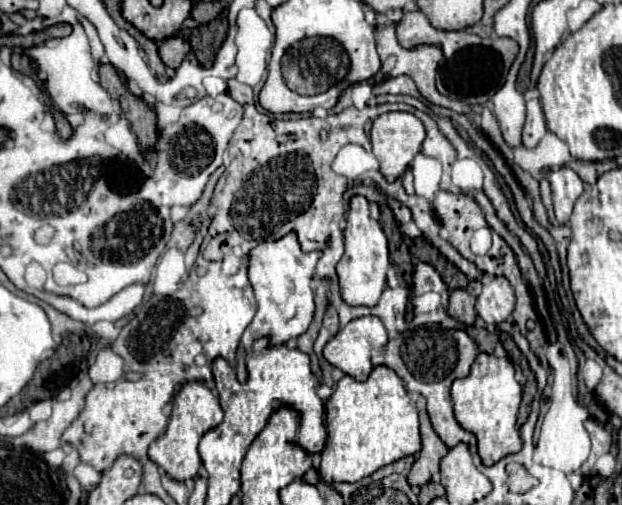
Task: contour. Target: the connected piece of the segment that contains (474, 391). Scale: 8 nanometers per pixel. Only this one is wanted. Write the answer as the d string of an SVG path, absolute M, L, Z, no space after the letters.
M480 352L470 374L466 378L454 380L452 400L460 426L478 438L478 454L484 466L492 466L506 454L518 452L522 448L522 438L516 426L522 386L514 378L514 364L510 358L498 358L494 354Z

